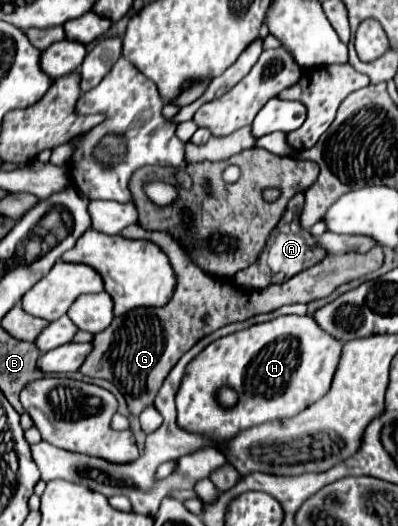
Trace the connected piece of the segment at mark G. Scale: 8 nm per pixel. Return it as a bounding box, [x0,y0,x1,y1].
[80,224,382,416]

